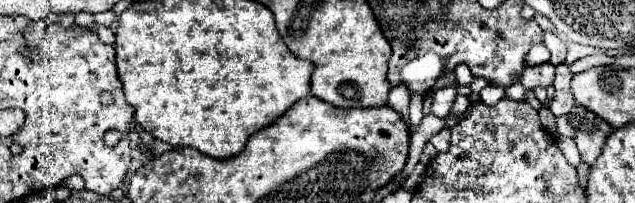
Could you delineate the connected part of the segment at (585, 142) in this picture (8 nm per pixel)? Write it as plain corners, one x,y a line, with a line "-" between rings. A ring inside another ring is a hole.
575,105
569,115
557,117
557,131
565,137
571,137
577,143
581,161
593,165
593,161
601,153
605,139
613,129
607,121
597,117
587,107

